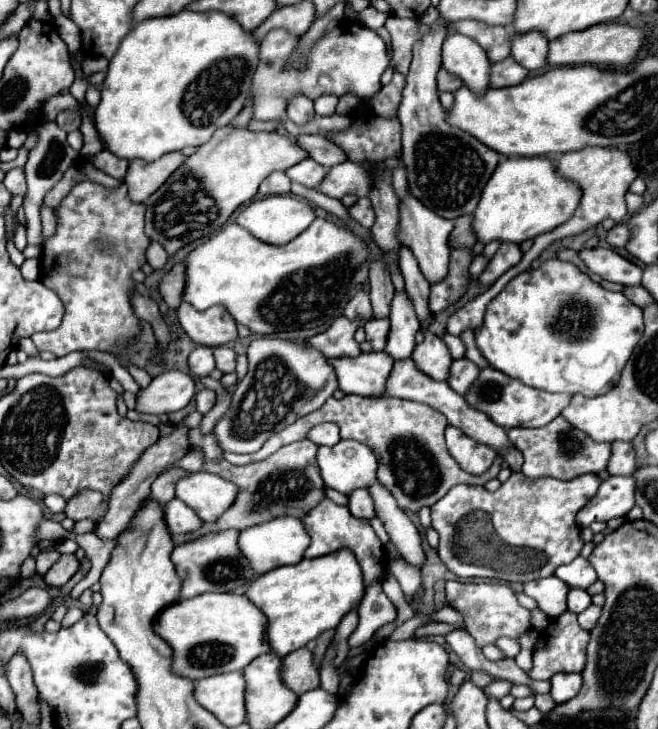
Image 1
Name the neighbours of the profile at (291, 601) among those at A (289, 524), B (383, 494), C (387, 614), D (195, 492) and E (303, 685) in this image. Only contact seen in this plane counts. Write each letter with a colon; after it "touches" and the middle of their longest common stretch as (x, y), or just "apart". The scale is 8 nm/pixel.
A: touches (282, 566)
B: apart
C: touches (362, 598)
D: apart
E: touches (293, 650)

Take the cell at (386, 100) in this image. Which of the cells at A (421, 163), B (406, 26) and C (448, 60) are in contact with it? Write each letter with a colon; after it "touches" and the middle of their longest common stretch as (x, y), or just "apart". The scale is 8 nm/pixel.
A: touches (402, 96)
B: touches (400, 72)
C: apart

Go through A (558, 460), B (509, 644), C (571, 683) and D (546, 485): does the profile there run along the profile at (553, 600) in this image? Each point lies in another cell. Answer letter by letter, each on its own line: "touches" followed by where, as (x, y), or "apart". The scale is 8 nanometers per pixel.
A: apart
B: apart
C: apart
D: touches (539, 578)

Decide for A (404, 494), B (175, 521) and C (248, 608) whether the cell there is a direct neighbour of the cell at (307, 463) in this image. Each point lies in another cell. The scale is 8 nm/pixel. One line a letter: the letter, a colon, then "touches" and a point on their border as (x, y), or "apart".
A: touches (264, 458)
B: touches (195, 531)
C: apart

